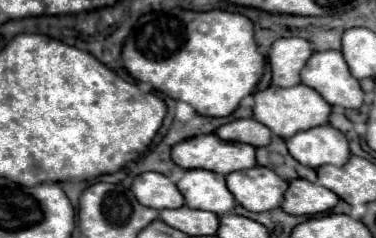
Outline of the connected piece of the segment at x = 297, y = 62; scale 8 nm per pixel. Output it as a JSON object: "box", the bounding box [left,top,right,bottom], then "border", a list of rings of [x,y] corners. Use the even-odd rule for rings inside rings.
{"box":[269,38,313,86],"border":[[[281,38],[273,42],[269,52],[269,64],[273,86],[295,86],[299,84],[299,72],[311,56],[313,48],[303,38]]]}

